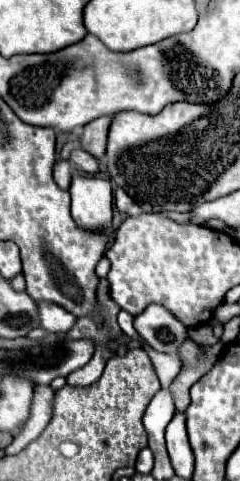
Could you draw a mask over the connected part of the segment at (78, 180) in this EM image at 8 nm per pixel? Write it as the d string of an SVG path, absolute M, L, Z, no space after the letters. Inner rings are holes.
M73 174L71 186L71 214L73 220L87 230L101 230L111 224L113 192L109 180Z

